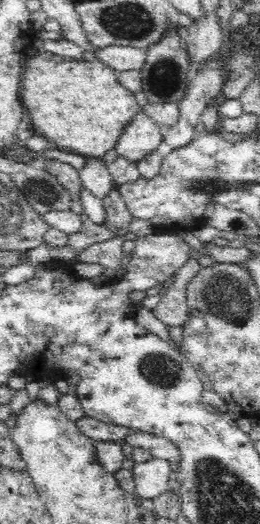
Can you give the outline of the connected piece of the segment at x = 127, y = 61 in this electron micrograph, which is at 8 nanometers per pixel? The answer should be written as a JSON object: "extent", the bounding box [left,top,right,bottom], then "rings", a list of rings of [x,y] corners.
{"extent":[94,46,146,71],"rings":[[[132,46],[98,49],[94,56],[114,71],[140,70],[146,62],[146,52]]]}

